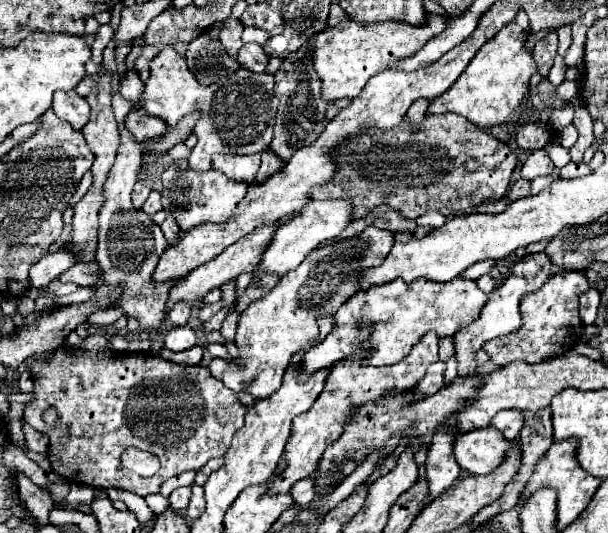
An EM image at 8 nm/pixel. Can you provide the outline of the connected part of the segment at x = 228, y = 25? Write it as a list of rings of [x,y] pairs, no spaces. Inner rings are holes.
[[[230,16],[226,22],[224,22],[224,26],[222,26],[222,30],[220,30],[220,42],[222,42],[222,46],[224,46],[224,50],[228,52],[228,56],[232,56],[234,60],[236,60],[236,56],[238,56],[238,50],[242,48],[242,30],[244,30],[244,26],[240,24],[240,20],[238,18],[234,18],[234,16]]]

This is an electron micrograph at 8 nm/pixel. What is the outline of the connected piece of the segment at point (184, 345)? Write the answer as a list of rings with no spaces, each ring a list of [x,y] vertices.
[[[172,328],[164,338],[164,346],[172,352],[188,350],[194,346],[194,332],[190,328]]]

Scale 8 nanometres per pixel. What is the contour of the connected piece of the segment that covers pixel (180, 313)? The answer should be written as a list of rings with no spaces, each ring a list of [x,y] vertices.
[[[176,304],[170,312],[168,312],[168,318],[170,318],[170,322],[174,324],[174,326],[186,326],[188,324],[188,318],[190,318],[190,312],[192,312],[192,308],[188,306],[188,304]]]

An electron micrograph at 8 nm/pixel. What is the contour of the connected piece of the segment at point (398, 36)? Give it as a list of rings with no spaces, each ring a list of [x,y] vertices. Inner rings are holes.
[[[432,14],[420,28],[400,24],[400,22],[376,22],[376,24],[356,24],[352,20],[328,26],[324,32],[314,36],[314,68],[322,80],[322,98],[332,102],[338,98],[356,98],[364,90],[368,78],[388,68],[390,62],[414,56],[416,50],[440,34],[448,26],[448,18],[442,14]]]

